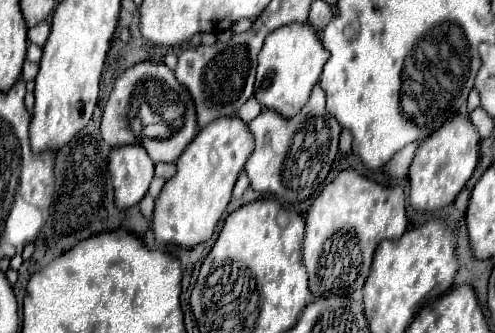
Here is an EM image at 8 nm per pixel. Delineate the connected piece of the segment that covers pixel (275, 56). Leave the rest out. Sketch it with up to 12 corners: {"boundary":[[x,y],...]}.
{"boundary":[[308,22],[260,50],[254,98],[290,118],[328,52]]}

